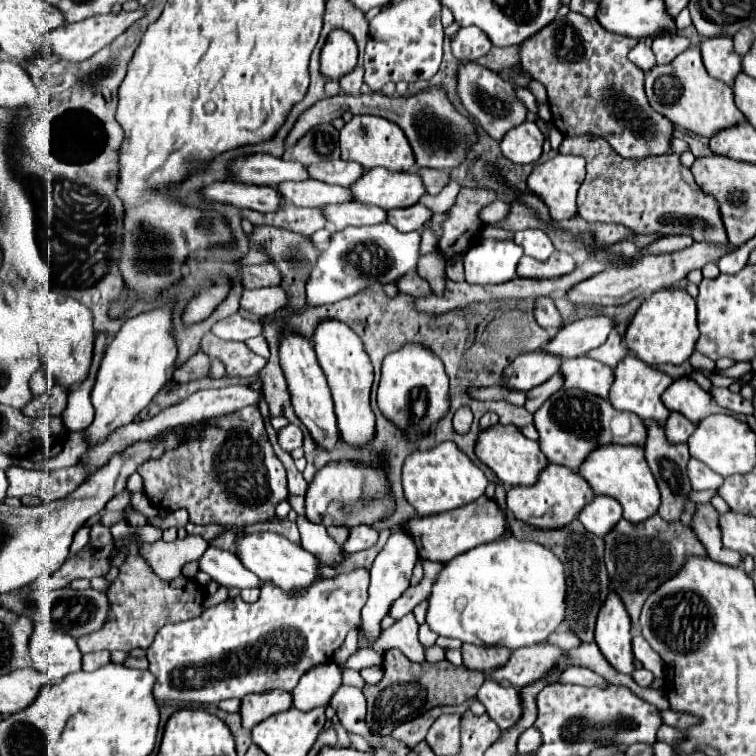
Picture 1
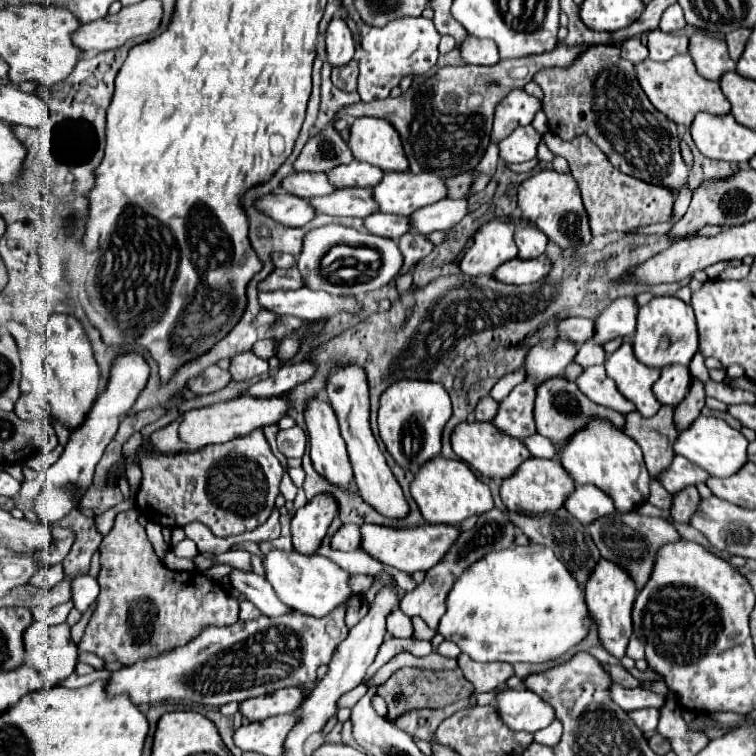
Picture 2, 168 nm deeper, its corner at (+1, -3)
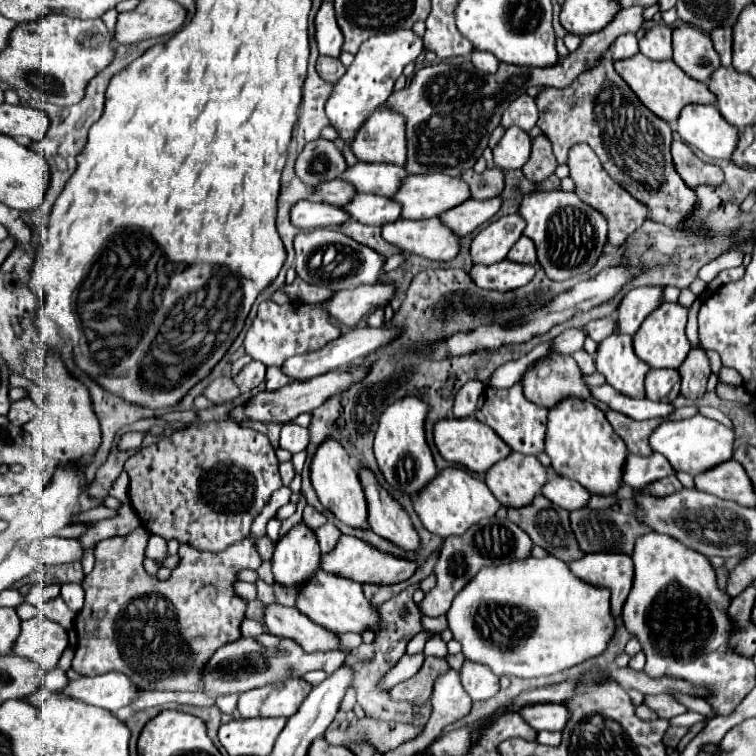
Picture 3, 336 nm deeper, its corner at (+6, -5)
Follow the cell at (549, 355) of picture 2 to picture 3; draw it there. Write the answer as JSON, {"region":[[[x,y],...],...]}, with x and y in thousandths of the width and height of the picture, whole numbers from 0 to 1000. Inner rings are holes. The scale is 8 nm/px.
{"region":[[[749,435],[749,440],[741,440],[735,448],[730,448],[730,467],[757,470],[765,462],[770,462],[772,448],[775,440],[770,440],[770,435]]]}

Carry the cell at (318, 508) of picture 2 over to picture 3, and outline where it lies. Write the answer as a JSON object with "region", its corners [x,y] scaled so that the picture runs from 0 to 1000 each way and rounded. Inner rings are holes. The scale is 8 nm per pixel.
{"region":[[[389,694],[368,718],[360,737],[360,755],[362,769],[392,776],[405,771],[415,753],[423,747],[423,721],[418,705],[405,694]]]}

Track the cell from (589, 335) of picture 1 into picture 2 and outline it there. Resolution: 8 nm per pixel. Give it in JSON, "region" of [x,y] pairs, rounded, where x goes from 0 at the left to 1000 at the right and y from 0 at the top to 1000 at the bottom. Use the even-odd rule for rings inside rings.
{"region":[[[819,393],[813,396],[787,425],[790,438],[787,448],[792,454],[816,448],[816,446],[832,446],[840,440],[843,430],[843,414],[845,406],[840,401],[840,393]]]}

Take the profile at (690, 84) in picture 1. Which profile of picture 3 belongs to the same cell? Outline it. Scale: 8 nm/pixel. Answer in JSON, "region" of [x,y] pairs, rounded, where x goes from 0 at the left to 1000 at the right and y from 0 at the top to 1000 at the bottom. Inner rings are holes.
{"region":[[[844,70],[828,81],[815,81],[812,89],[825,102],[825,107],[833,112],[833,118],[844,126],[844,131],[862,149],[868,149],[873,157],[878,157],[884,163],[892,163],[907,139],[918,139],[918,136],[947,139],[947,128],[937,118],[937,112],[923,110],[915,102],[910,102],[892,81],[862,81],[862,78],[852,75],[849,70]]]}

